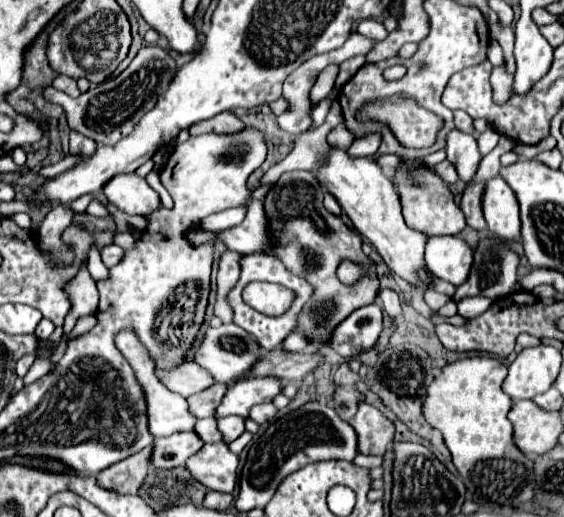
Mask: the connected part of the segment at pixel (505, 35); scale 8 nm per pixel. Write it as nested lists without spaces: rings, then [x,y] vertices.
[[[499,23],[491,25],[491,35],[499,41],[499,45],[503,47],[503,53],[505,53],[505,61],[507,61],[507,69],[509,73],[515,71],[515,57],[513,57],[513,43],[515,43],[515,33],[513,33],[513,27],[501,27]]]

